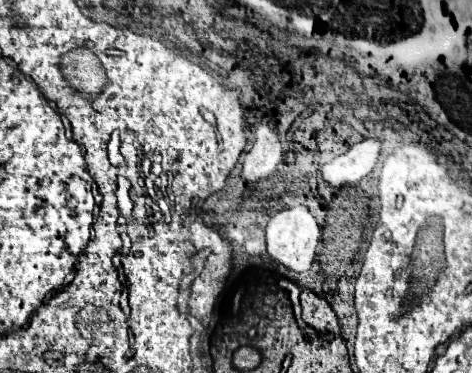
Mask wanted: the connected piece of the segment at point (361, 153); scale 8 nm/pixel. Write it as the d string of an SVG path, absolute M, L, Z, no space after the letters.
M365 138L363 142L355 144L347 154L337 156L333 162L321 168L323 178L331 186L345 186L345 184L359 184L377 164L381 152L379 138Z

